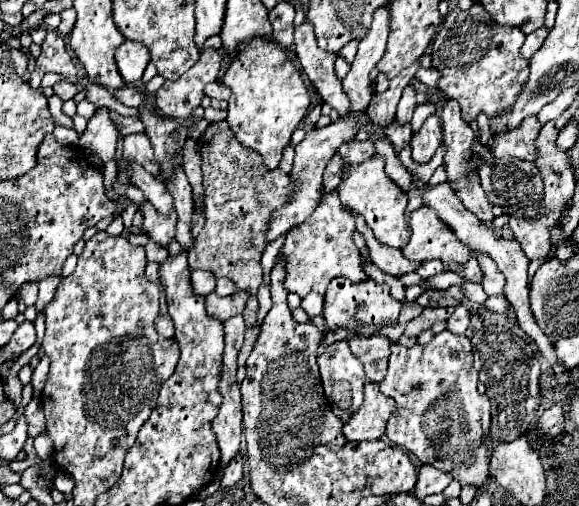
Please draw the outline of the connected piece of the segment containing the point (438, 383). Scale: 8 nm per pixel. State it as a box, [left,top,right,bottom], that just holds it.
[380,331,490,489]

